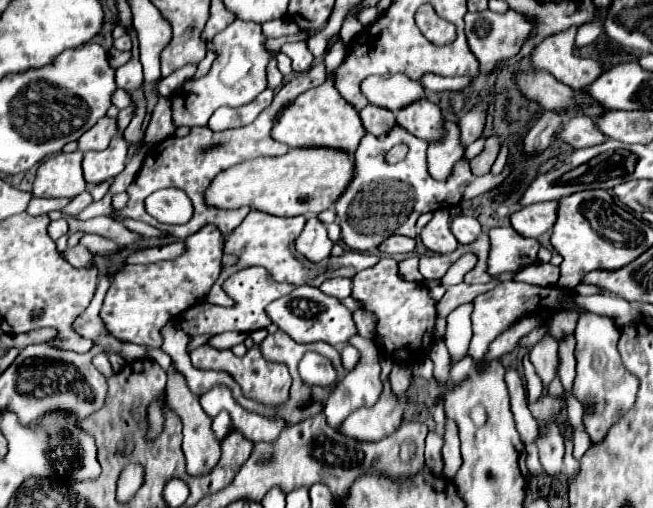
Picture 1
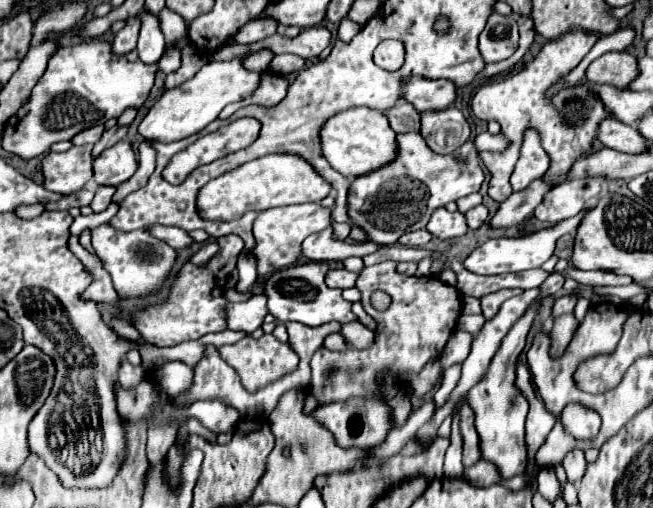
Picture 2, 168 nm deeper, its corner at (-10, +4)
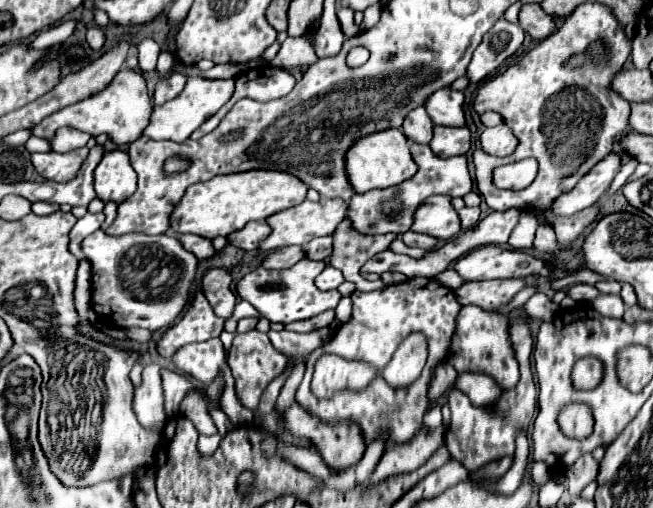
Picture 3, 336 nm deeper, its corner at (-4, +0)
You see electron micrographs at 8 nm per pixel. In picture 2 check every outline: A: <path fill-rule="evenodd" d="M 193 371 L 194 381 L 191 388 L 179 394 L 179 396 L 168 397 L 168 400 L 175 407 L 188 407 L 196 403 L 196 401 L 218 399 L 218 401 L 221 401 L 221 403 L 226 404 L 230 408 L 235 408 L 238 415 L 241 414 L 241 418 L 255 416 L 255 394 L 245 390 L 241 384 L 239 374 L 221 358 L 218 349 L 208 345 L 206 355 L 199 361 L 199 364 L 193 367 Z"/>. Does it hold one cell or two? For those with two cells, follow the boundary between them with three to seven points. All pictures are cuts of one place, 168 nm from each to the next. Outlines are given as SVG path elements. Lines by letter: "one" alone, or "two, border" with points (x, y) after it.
A: one

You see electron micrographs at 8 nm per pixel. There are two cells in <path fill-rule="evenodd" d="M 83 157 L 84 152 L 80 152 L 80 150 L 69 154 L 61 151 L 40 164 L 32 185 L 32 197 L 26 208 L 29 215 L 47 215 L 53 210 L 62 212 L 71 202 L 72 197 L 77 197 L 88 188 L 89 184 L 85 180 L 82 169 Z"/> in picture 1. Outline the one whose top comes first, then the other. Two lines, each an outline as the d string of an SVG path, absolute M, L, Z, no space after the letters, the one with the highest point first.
M80 150L69 154L61 151L42 162L32 185L32 197L58 199L84 192L89 184L83 174L83 157Z
M31 197L28 208L26 208L26 212L28 212L29 215L47 215L53 210L62 212L71 200L72 197L61 197L58 199Z

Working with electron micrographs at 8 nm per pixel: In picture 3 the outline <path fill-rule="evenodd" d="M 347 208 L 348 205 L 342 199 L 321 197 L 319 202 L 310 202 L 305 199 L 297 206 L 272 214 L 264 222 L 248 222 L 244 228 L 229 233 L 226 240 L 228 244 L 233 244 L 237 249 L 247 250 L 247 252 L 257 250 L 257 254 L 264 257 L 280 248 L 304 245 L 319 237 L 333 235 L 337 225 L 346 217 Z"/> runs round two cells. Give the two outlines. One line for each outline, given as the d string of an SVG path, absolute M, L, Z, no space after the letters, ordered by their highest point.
M321 197L319 202L310 202L310 200L305 199L297 206L272 214L264 221L268 224L270 233L257 245L257 254L264 257L280 248L291 245L304 245L319 237L333 235L337 225L346 217L347 208L348 205L342 199L325 199L325 197Z
M252 221L245 224L244 228L234 230L227 235L228 244L233 244L236 248L251 252L257 249L261 240L267 237L270 229L267 223Z

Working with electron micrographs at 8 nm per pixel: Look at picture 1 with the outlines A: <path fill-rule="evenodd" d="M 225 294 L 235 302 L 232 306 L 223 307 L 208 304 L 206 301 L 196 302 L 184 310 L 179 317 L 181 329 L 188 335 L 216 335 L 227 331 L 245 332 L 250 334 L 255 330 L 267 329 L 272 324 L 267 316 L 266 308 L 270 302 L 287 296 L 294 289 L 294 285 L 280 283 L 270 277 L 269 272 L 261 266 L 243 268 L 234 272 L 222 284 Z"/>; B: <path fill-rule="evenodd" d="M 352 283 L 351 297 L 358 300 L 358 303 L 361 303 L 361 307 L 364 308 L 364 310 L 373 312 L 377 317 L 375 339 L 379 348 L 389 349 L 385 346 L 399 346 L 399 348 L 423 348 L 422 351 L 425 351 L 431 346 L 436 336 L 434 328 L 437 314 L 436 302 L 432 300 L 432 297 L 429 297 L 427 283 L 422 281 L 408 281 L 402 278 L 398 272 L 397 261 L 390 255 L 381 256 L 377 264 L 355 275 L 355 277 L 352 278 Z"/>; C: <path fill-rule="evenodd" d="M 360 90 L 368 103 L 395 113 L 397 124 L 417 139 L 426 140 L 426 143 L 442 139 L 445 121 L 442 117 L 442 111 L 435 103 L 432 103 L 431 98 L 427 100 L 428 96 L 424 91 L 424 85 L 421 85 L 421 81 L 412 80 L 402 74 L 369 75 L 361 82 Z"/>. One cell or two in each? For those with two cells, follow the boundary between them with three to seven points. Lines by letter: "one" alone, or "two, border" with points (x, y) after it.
A: one
B: one
C: two, border (425, 96), (401, 107), (395, 113)

